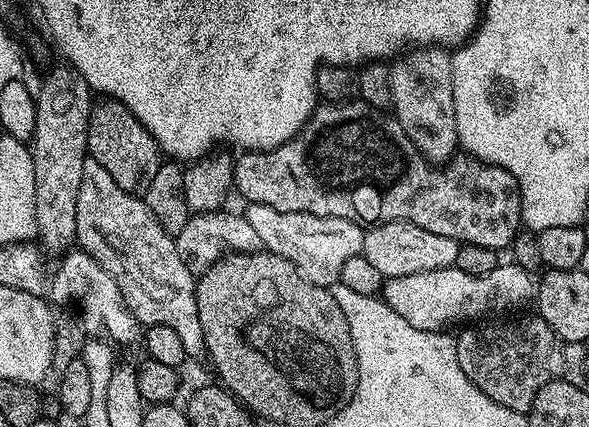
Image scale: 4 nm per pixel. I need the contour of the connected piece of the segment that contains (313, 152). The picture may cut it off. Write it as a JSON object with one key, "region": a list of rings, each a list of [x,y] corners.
{"region":[[[347,101],[340,104],[323,102],[321,105],[315,106],[314,112],[310,114],[310,120],[304,124],[297,135],[292,136],[284,145],[275,147],[273,151],[248,151],[239,154],[234,161],[234,186],[237,194],[242,194],[246,203],[268,205],[272,209],[280,209],[281,211],[303,211],[309,215],[319,215],[320,217],[340,217],[359,225],[401,221],[420,225],[420,229],[428,229],[428,233],[440,233],[440,237],[455,239],[460,245],[472,243],[497,252],[501,252],[502,247],[509,248],[513,244],[514,238],[520,234],[524,227],[522,194],[518,188],[516,177],[512,177],[512,173],[508,173],[504,168],[491,163],[482,163],[474,156],[465,153],[455,154],[449,163],[439,169],[420,154],[416,145],[406,136],[401,123],[394,118],[393,114],[377,107],[371,107],[370,104],[361,101]]]}

